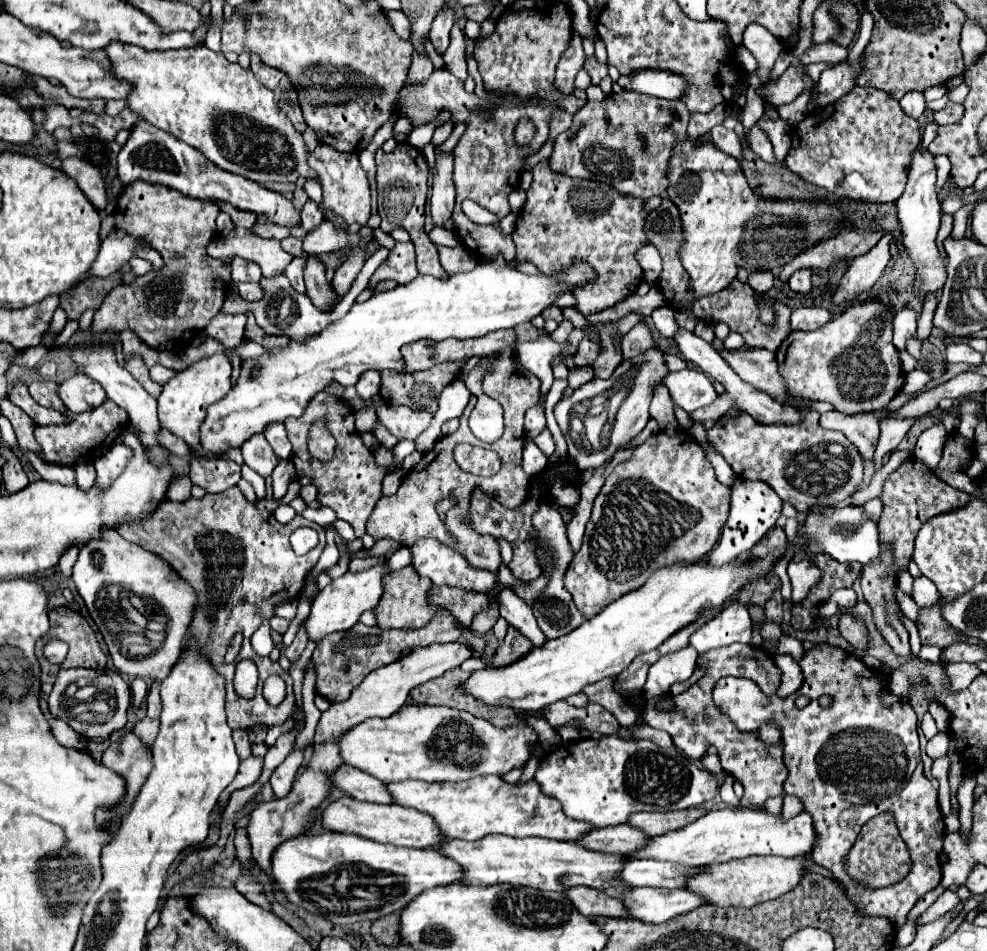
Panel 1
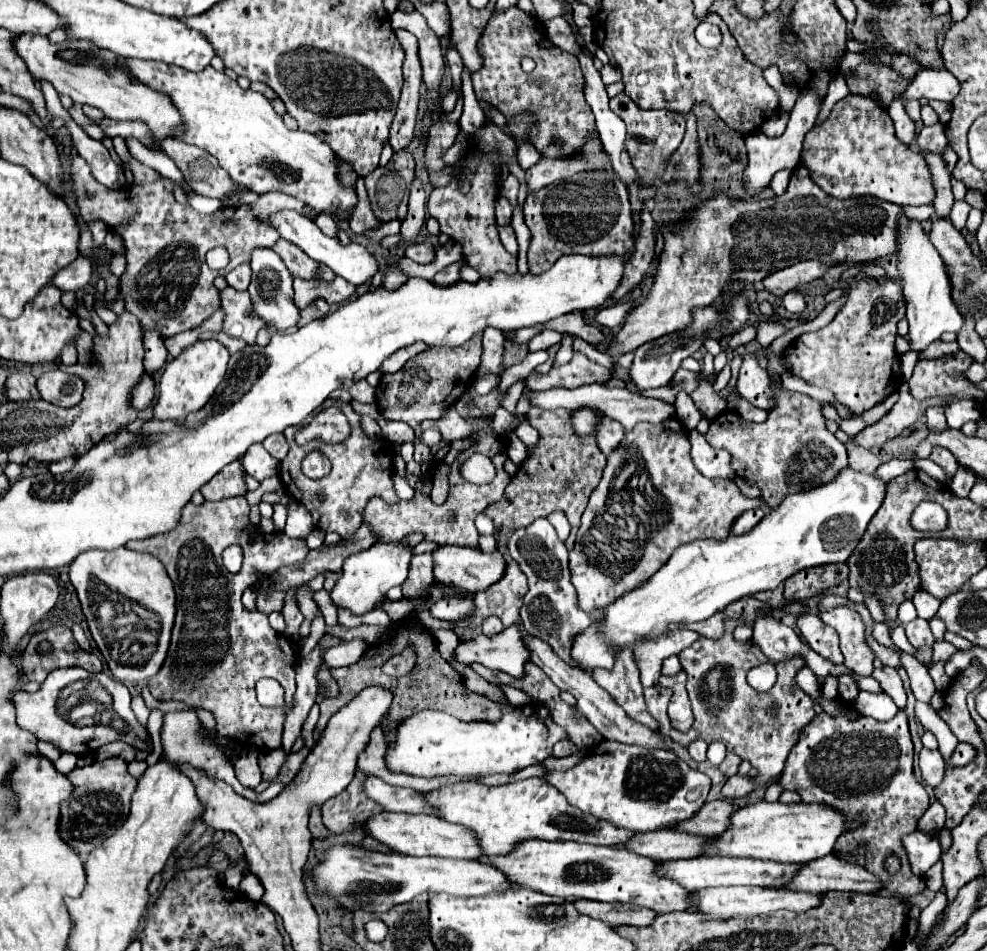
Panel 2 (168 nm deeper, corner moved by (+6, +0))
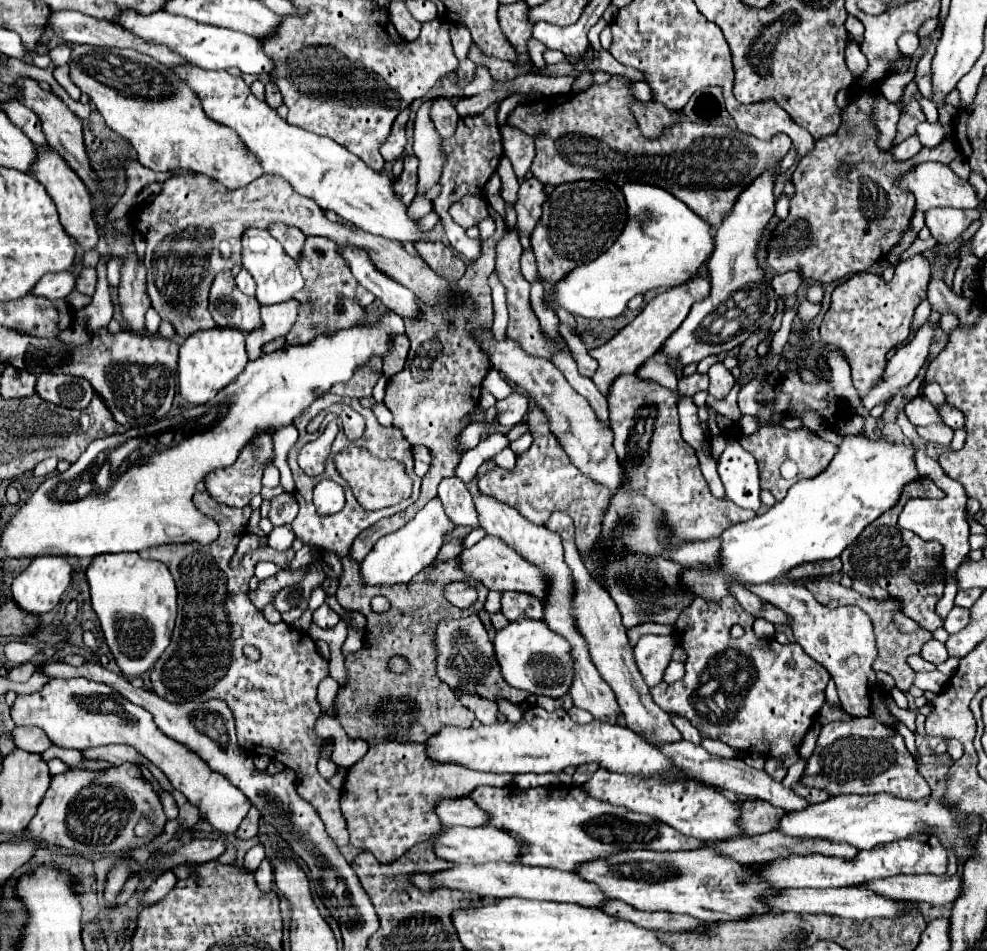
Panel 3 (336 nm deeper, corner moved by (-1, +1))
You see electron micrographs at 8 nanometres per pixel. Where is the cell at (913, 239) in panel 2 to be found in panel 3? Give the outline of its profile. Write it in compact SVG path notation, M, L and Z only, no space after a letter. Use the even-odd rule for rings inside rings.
M923 324L917 336L913 336L911 342L901 346L895 356L887 362L887 368L881 376L881 380L865 394L861 400L863 404L887 404L897 396L897 392L917 376L919 368L927 360L931 336L935 332L935 326Z

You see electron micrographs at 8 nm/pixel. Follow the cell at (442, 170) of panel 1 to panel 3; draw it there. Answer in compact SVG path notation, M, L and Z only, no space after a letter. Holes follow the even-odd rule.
M437 96L431 104L431 120L433 120L433 126L437 128L437 132L441 134L441 138L449 138L453 134L453 128L457 128L457 120L459 120L459 114L457 110L453 108L451 100L443 98L443 96Z

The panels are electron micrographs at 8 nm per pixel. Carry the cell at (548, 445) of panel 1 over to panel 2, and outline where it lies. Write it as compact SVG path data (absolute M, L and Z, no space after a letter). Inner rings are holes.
M528 423L518 425L514 433L516 433L516 435L522 439L522 443L526 443L528 447L532 447L532 445L538 443L538 431L536 431L532 425L528 425Z

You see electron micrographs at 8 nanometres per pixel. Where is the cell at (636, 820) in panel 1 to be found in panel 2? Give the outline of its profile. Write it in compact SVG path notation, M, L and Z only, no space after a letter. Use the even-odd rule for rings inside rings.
M726 799L724 801L712 801L712 803L706 803L690 819L678 821L674 825L674 829L690 833L690 835L710 837L714 833L722 833L722 829L726 827L726 821L730 819L730 813L734 809L736 809L736 805L732 801L726 801Z

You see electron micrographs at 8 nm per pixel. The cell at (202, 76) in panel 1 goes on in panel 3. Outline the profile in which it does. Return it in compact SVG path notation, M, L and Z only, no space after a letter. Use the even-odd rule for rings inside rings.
M193 66L175 70L177 76L185 76L185 82L197 92L203 110L211 120L239 132L245 146L261 160L265 174L283 176L297 192L315 200L323 210L335 212L355 228L397 242L427 240L427 232L419 230L417 220L407 214L407 206L395 194L391 176L367 168L363 160L341 148L337 142L287 124L271 106L251 94L241 76L231 76L225 70L209 72Z

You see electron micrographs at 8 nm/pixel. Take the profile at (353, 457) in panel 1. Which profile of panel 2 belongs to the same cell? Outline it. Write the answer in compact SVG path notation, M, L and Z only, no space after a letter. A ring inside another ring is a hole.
M330 399L330 403L344 409L344 415L348 417L350 429L352 429L350 437L346 441L342 441L342 445L346 445L346 449L328 449L332 473L322 479L308 479L302 473L302 461L312 449L298 447L294 443L296 429L286 429L284 435L290 445L290 451L288 451L286 459L280 463L280 479L286 487L286 491L312 513L314 527L326 529L326 531L336 531L338 535L342 535L342 539L348 539L362 525L362 511L372 497L382 497L386 501L398 501L394 487L392 487L392 473L394 473L392 451L394 449L392 449L390 441L386 441L386 439L372 441L360 431L360 415L356 415L352 411L350 403L334 401L334 399Z

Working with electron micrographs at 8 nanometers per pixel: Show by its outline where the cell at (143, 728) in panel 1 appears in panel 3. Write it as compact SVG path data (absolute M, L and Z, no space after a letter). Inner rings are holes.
M163 790L159 798L167 818L169 820L176 819L179 815L179 808L174 797L168 791Z

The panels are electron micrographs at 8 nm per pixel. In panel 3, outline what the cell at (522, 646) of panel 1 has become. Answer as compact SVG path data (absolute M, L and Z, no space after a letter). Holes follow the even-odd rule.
M471 614L467 618L449 618L439 620L435 630L435 648L437 648L437 676L441 682L445 682L455 696L463 690L467 694L475 694L481 698L487 698L491 702L497 700L509 700L513 704L521 704L529 694L521 692L517 688L511 688L501 680L501 670L495 660L495 654L491 652L491 644L487 644L481 638L483 624L477 614Z

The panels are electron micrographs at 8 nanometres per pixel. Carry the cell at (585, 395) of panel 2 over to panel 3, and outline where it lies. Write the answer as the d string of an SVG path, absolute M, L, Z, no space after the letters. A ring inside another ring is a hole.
M513 392L505 400L499 400L495 406L497 406L497 418L495 418L497 424L513 428L515 424L523 422L525 410L529 408L529 398L525 394Z

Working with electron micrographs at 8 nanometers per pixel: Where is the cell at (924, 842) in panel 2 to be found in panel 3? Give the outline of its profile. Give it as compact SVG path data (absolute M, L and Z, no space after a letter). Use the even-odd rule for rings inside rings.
M917 836L917 840L899 840L897 844L859 850L851 860L833 856L789 856L789 860L767 862L759 874L773 884L773 888L849 888L897 874L945 874L947 864L949 858L947 852L941 852L939 840L933 840L933 836Z

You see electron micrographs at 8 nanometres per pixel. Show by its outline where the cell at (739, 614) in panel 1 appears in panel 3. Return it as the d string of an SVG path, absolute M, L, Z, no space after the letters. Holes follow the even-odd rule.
M643 636L635 650L635 664L649 688L657 686L663 678L667 664L671 662L671 652L677 646L675 636Z

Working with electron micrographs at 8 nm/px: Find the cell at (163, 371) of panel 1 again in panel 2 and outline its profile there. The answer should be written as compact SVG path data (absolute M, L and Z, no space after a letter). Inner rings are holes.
M144 331L143 345L145 355L143 365L146 371L156 373L167 363L168 351L158 331Z

